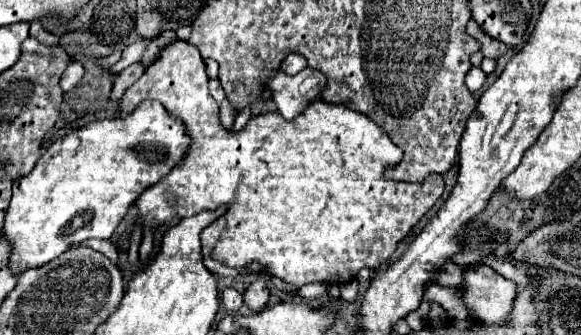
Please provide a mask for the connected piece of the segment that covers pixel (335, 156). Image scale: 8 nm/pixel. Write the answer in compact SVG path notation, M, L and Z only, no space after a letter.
M185 40L167 44L157 60L147 66L139 82L125 90L115 118L129 116L143 100L159 100L173 118L181 120L191 144L187 146L183 162L135 200L135 224L141 222L141 232L155 232L165 222L183 220L203 210L225 206L225 214L201 232L203 264L217 276L235 278L247 272L269 270L293 288L313 282L351 282L361 268L381 270L387 266L397 244L443 194L445 184L441 174L429 174L423 182L413 184L385 180L383 168L401 162L403 152L371 118L353 112L347 106L329 104L317 98L293 120L285 120L279 112L267 112L251 116L239 132L225 128L219 120L219 104L209 94L205 62L199 50Z

